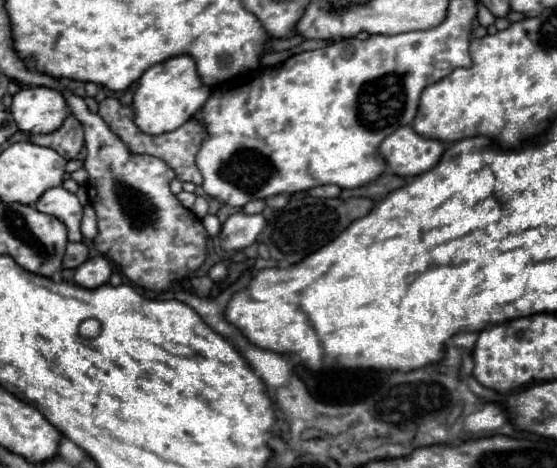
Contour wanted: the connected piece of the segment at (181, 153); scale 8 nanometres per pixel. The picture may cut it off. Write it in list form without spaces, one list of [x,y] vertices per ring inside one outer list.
[[[114,97],[104,99],[104,115],[102,115],[102,117],[104,117],[106,121],[110,121],[110,129],[114,129],[114,133],[124,141],[124,145],[130,149],[130,153],[134,153],[134,155],[152,155],[152,157],[158,157],[158,159],[162,159],[162,161],[176,173],[176,177],[178,177],[180,181],[192,181],[192,183],[196,183],[196,185],[202,183],[202,175],[200,175],[200,171],[198,171],[198,167],[196,167],[196,163],[194,163],[194,157],[196,157],[196,153],[198,153],[202,141],[206,139],[206,129],[204,129],[202,123],[190,119],[190,121],[186,121],[186,125],[178,127],[176,131],[164,133],[164,135],[160,135],[160,137],[152,137],[152,135],[142,133],[142,131],[134,125],[134,121],[130,119],[130,115],[132,115],[130,107],[122,107],[118,99],[114,99]]]

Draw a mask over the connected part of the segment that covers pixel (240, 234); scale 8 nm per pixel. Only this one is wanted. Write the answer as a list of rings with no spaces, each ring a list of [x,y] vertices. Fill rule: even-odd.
[[[234,213],[222,225],[222,231],[220,231],[222,247],[234,251],[234,249],[244,249],[244,247],[252,245],[258,239],[264,225],[266,225],[266,219],[262,213],[260,215]]]

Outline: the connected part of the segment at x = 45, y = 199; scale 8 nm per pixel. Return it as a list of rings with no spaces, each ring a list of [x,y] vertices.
[[[54,187],[48,189],[38,203],[34,205],[40,213],[46,215],[54,215],[56,219],[60,219],[66,229],[68,229],[68,241],[82,241],[82,233],[80,233],[80,221],[82,221],[82,205],[78,201],[78,197],[70,191],[66,191],[64,187]]]

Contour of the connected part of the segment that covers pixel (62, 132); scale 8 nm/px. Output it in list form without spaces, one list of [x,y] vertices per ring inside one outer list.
[[[68,115],[66,121],[62,123],[62,127],[50,135],[32,135],[30,137],[32,143],[42,145],[42,147],[50,147],[54,149],[58,155],[70,159],[76,159],[82,145],[84,145],[84,135],[82,135],[82,125]]]

